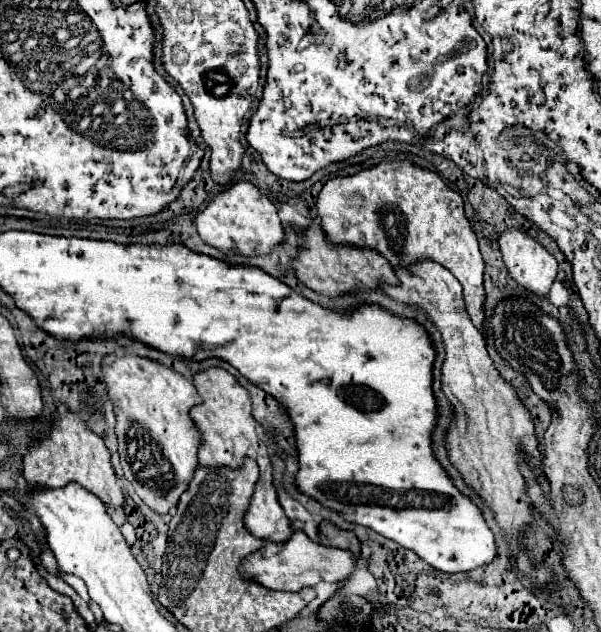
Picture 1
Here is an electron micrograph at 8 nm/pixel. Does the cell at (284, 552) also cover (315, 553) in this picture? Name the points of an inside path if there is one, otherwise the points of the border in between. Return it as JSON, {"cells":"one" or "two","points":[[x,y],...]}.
{"cells":"one","points":[[300,556]]}

